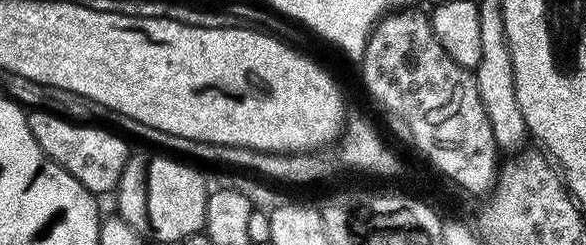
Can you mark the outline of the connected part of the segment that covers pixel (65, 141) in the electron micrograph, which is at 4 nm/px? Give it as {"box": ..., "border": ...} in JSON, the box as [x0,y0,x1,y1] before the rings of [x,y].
{"box":[27,109,129,197],"border":[[[50,109],[32,110],[28,114],[27,124],[29,133],[33,133],[33,141],[41,145],[43,152],[57,165],[61,165],[65,173],[77,177],[77,181],[81,181],[81,185],[85,185],[92,195],[103,197],[106,191],[114,192],[118,188],[119,178],[129,158],[128,140],[122,134],[114,130],[106,131],[107,127],[103,125],[72,121]]]}

